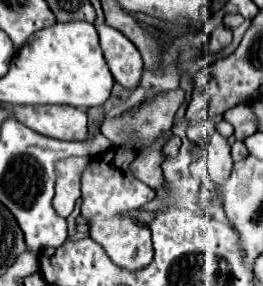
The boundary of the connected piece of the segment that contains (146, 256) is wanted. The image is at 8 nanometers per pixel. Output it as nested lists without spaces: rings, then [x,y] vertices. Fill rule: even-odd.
[[[119,144],[119,146],[109,148],[107,152],[91,158],[91,164],[87,164],[85,172],[81,174],[81,200],[83,200],[83,202],[81,202],[81,216],[83,216],[83,218],[89,222],[89,226],[91,226],[89,236],[91,236],[97,244],[101,244],[101,246],[105,248],[107,256],[109,256],[115,264],[119,264],[119,266],[123,266],[123,268],[129,268],[129,270],[141,270],[141,268],[145,268],[145,266],[153,260],[153,244],[151,244],[151,230],[149,230],[149,226],[145,226],[145,224],[141,224],[141,222],[135,222],[135,220],[131,220],[131,218],[125,218],[127,212],[139,210],[143,204],[147,204],[149,200],[155,198],[155,192],[149,190],[143,182],[139,182],[139,180],[131,174],[129,164],[131,164],[135,158],[137,158],[137,150],[135,150],[135,148],[131,148],[129,144]]]

